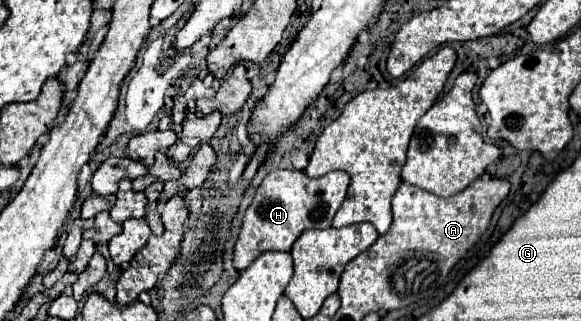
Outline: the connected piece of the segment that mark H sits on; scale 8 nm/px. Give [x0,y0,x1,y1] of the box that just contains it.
[234,169,350,271]

